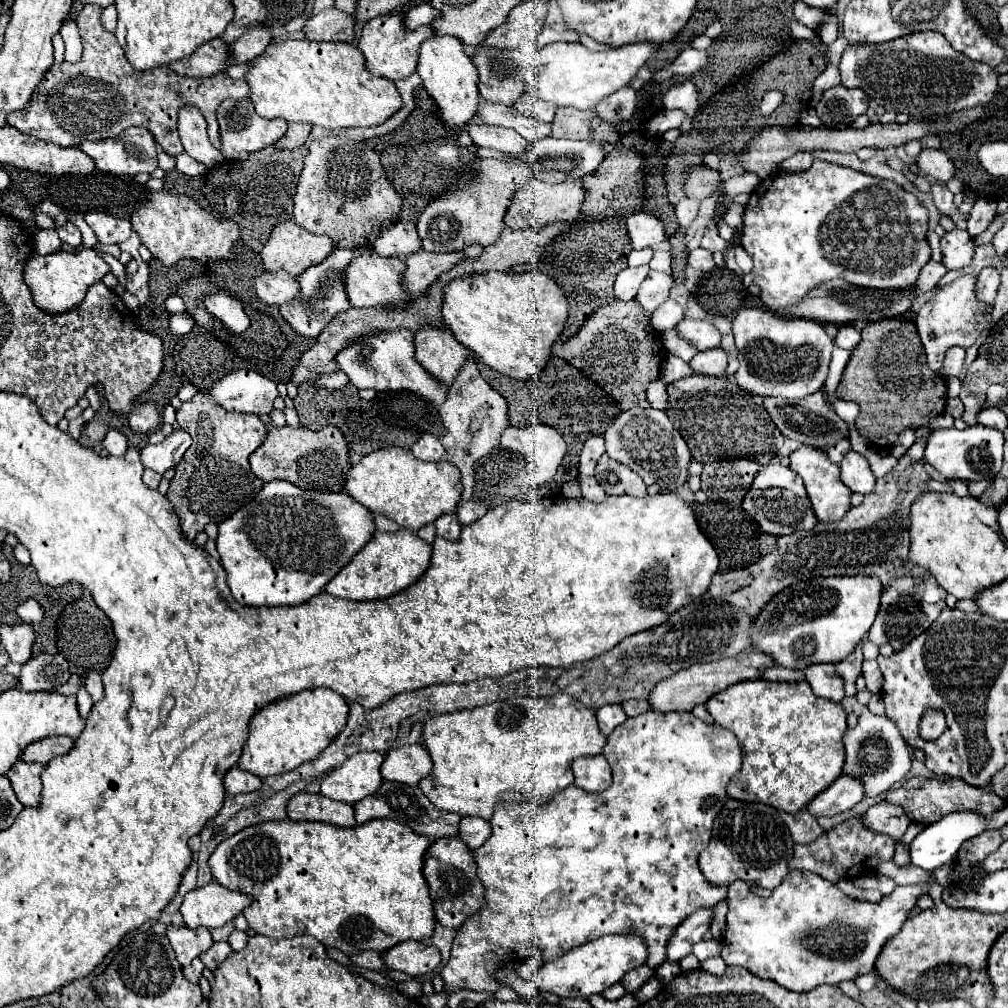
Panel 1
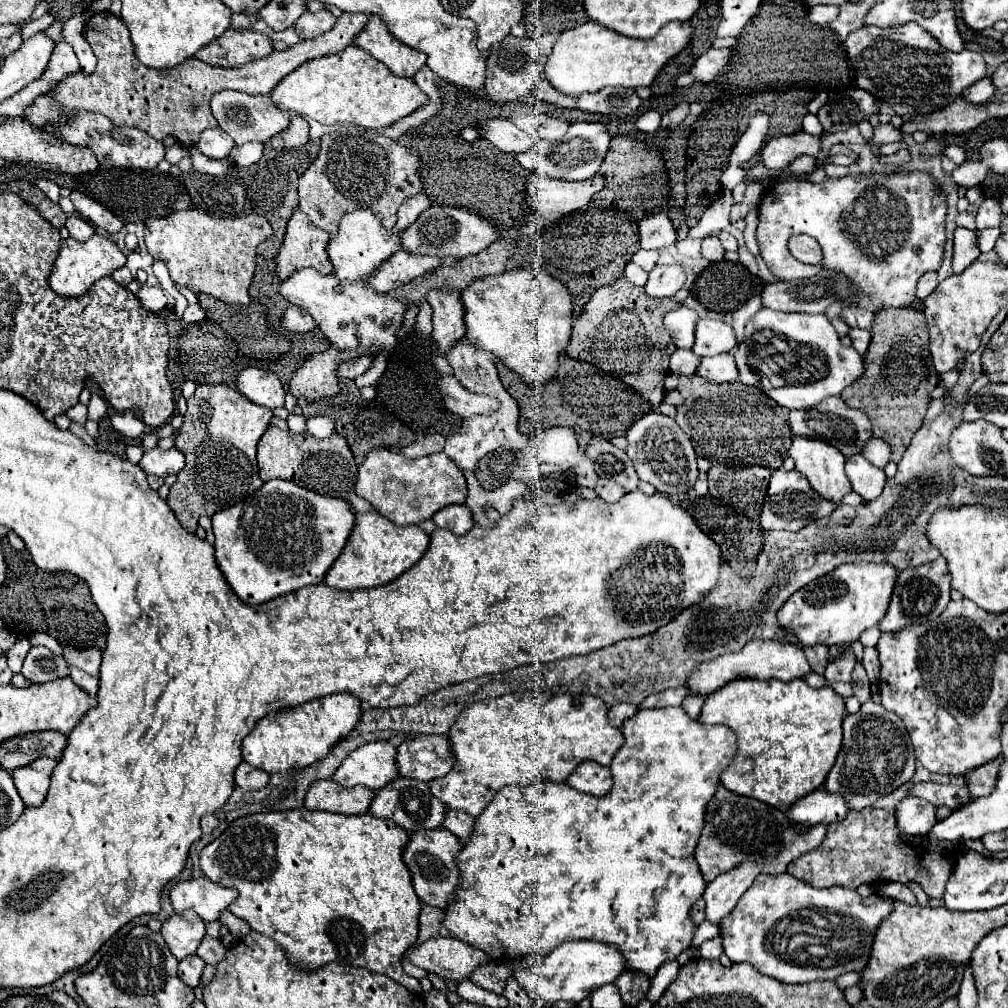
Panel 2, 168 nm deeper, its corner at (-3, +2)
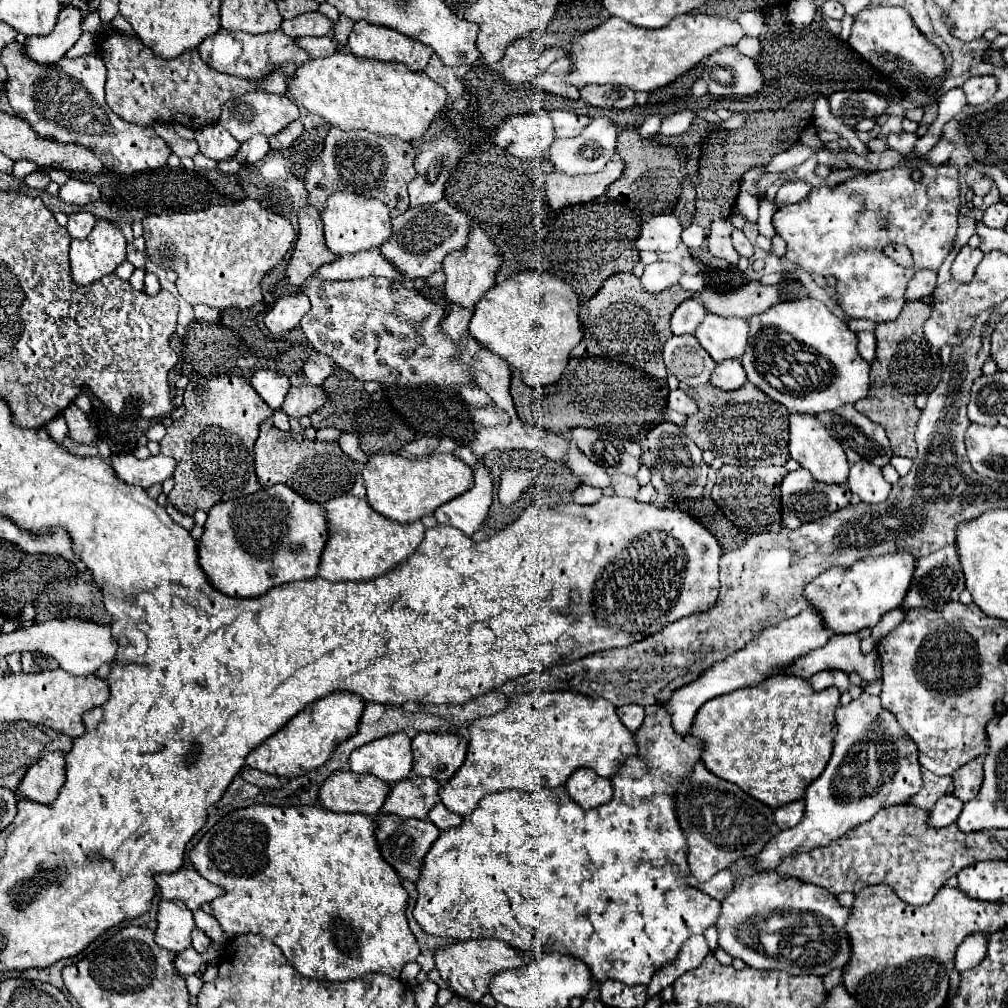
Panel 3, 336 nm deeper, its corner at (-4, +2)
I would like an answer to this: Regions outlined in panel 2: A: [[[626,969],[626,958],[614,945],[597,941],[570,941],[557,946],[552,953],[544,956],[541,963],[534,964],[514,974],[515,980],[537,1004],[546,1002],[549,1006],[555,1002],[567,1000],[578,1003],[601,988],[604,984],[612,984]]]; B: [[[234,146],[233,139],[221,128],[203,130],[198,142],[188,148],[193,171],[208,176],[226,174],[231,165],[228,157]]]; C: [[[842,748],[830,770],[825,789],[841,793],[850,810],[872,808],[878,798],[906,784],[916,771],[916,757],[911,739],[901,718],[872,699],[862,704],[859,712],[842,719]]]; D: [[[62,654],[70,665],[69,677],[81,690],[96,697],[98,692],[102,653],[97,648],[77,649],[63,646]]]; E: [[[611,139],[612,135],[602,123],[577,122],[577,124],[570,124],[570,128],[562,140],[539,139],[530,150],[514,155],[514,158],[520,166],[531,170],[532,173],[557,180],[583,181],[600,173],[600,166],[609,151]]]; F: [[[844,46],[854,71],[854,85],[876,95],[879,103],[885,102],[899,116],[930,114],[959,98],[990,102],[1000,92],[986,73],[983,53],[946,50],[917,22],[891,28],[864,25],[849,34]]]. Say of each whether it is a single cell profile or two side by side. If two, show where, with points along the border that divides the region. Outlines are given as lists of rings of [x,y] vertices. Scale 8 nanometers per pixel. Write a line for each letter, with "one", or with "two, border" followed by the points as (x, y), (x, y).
A: one
B: two, border (193, 145), (212, 159), (227, 159)
C: one
D: two, border (70, 665), (76, 665), (97, 678)
E: one
F: two, border (986, 74), (975, 82), (962, 97)

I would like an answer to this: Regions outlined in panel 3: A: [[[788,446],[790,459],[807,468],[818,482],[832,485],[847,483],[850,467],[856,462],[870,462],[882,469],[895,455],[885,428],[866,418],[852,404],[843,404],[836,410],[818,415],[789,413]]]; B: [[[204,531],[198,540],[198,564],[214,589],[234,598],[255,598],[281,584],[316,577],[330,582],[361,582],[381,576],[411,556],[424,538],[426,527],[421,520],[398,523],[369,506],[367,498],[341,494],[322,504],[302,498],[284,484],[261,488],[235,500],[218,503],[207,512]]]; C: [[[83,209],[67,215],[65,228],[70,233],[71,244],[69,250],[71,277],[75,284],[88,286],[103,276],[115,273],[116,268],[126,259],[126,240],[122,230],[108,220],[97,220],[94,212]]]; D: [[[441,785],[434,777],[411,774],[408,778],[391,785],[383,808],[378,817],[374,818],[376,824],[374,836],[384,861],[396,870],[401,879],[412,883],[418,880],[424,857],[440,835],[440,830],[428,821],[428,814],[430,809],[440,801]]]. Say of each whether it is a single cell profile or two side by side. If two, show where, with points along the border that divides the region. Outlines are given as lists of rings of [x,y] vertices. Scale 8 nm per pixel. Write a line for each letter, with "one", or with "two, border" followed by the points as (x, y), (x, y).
A: two, border (817, 415), (825, 425), (827, 432), (842, 447), (850, 465)
B: two, border (319, 504), (325, 513), (327, 534), (324, 548), (321, 551), (317, 564), (318, 576)
C: two, border (97, 220), (85, 237), (73, 239)
D: two, border (381, 811), (393, 813), (401, 817), (411, 817), (427, 821)

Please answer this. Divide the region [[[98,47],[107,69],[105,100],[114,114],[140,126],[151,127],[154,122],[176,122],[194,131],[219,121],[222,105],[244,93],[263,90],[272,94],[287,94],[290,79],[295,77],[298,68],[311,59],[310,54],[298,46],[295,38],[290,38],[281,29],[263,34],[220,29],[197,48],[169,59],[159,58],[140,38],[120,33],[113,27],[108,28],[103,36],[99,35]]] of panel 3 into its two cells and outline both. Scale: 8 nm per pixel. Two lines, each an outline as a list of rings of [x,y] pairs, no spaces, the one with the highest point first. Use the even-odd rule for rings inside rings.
[[[113,27],[108,28],[103,36],[99,35],[98,47],[98,53],[107,69],[105,100],[108,106],[123,120],[140,126],[151,127],[154,122],[176,122],[195,131],[219,121],[222,105],[230,99],[239,98],[244,93],[263,90],[272,94],[287,94],[289,83],[281,71],[275,71],[263,81],[244,80],[214,70],[202,60],[198,48],[188,50],[176,58],[159,58],[153,54],[151,48],[143,44],[140,38],[120,33]]]
[[[220,29],[213,36],[208,36],[197,48],[202,60],[214,70],[253,82],[263,81],[275,71],[284,73],[289,82],[295,77],[298,68],[311,59],[310,54],[298,46],[295,38],[290,38],[281,29],[263,34]]]

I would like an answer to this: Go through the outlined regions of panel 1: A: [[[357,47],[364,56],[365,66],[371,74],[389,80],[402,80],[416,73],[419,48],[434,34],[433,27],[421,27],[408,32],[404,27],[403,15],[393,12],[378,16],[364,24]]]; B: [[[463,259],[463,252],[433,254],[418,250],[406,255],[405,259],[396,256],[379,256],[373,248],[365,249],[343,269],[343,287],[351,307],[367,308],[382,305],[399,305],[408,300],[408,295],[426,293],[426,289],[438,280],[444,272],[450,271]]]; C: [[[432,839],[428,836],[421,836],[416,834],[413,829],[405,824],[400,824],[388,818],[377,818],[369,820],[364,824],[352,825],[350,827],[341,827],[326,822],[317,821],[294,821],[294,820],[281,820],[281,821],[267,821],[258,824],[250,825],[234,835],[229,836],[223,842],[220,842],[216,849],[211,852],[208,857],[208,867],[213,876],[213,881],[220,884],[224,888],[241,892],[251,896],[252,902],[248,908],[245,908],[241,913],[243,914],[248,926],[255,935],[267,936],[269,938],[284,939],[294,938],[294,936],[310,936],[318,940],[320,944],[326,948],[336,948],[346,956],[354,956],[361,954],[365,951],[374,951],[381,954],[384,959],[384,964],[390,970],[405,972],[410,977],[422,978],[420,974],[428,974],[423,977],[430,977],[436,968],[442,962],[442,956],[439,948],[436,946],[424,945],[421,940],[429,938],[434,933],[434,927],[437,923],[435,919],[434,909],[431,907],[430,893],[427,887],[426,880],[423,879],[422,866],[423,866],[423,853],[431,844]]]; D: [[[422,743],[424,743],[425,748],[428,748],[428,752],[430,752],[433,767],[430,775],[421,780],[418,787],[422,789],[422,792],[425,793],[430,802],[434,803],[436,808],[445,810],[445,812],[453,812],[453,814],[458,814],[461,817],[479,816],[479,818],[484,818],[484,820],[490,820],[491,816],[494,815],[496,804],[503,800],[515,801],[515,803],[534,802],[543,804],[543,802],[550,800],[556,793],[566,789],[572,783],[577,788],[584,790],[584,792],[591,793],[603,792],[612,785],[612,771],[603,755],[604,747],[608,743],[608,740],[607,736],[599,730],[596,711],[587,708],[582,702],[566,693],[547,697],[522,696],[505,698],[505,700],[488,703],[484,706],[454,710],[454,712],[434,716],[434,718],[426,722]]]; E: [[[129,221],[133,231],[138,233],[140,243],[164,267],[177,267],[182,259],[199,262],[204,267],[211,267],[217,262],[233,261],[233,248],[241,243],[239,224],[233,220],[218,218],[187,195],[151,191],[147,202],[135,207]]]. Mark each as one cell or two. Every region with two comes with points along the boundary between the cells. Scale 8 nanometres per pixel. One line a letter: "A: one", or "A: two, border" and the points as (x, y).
A: one
B: two, border (405, 259), (405, 268), (402, 272), (400, 284), (408, 294)
C: two, border (420, 941), (406, 939), (393, 945), (381, 954)
D: two, border (602, 755), (578, 757), (571, 764), (573, 782)
E: one

